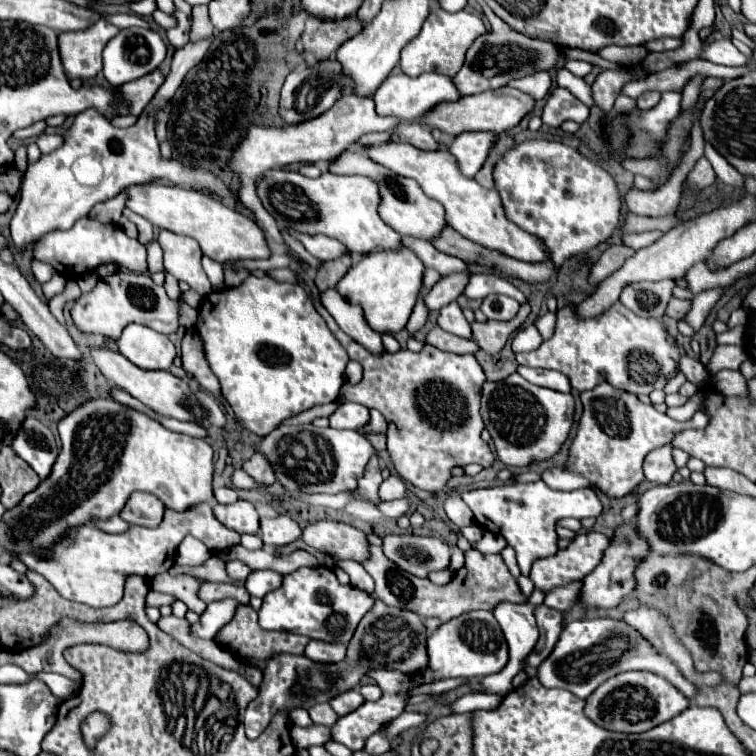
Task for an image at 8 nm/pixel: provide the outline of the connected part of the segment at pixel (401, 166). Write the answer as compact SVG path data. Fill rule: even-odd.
M399 141L373 145L367 151L369 151L367 155L373 161L391 169L393 173L397 173L401 177L413 177L419 183L419 187L425 191L427 197L437 199L445 207L447 223L455 231L459 231L463 237L467 237L487 249L495 249L495 251L501 251L513 259L525 261L525 263L529 263L529 261L541 263L541 261L551 259L551 253L547 251L543 241L521 231L515 223L511 223L505 217L503 207L501 207L501 199L495 193L495 189L491 189L491 191L483 189L475 179L469 179L459 173L459 167L449 151L445 151L445 149L423 151L423 149L417 149L409 143L399 143Z

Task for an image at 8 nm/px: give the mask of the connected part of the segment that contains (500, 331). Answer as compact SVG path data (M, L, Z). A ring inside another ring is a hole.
M519 315L507 323L503 321L485 321L485 323L473 323L473 341L487 353L495 353L501 351L507 337L511 335L511 331L519 329L519 325L525 321L525 315Z

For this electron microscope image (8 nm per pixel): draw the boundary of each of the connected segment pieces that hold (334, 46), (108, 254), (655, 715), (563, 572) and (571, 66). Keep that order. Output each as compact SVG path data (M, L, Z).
M357 15L339 21L319 21L307 17L305 31L301 33L303 55L313 55L317 61L327 61L335 57L335 51L351 37L361 31L361 21Z
M87 217L79 219L67 231L53 231L53 233L41 237L33 247L33 253L35 253L35 259L49 263L59 275L63 275L67 279L79 277L79 275L93 271L95 267L99 267L103 263L111 263L111 261L117 261L121 267L127 267L133 273L149 273L147 251L137 239L129 239L125 235L125 231L115 223L103 225L103 223L87 219Z
M627 671L607 679L587 697L585 715L607 731L643 733L673 719L687 707L687 697L663 677L649 671Z
M583 531L575 537L575 541L567 547L567 549L561 549L557 551L555 555L551 557L545 557L545 559L537 559L531 567L531 581L535 585L535 589L541 589L543 593L549 593L551 589L555 587L563 587L563 585L569 585L569 583L575 583L575 581L581 581L585 575L589 575L603 559L603 553L605 549L611 545L611 539L603 533L595 533L595 531Z
M567 61L567 69L569 69L571 73L575 73L577 77L585 77L587 73L591 73L593 67L595 67L595 65L593 65L593 63L587 63L587 61Z

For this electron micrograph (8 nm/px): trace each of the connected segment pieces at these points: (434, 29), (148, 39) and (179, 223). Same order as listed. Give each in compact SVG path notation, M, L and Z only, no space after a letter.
M433 5L419 35L415 39L411 39L401 51L401 63L399 63L401 71L409 77L417 77L425 71L453 77L463 67L465 53L479 35L487 35L487 29L485 29L481 17L467 13L467 11L447 13L439 5Z
M129 27L129 29L121 29L115 39L111 39L103 51L103 75L107 77L107 81L113 87L119 87L127 81L139 79L151 71L155 71L163 59L165 59L167 47L163 37L153 31L153 29L139 29L139 27Z
M133 185L127 189L127 193L129 193L127 207L131 211L139 213L155 227L197 239L203 255L215 253L215 261L219 263L231 259L269 259L271 255L263 229L253 219L241 215L235 209L225 207L211 195L193 189L165 187L165 185Z

